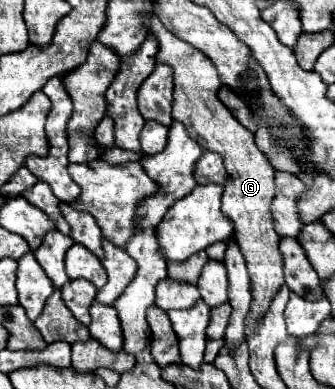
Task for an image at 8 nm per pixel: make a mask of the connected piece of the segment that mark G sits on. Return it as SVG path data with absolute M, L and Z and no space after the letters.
M157 17L149 19L151 27L149 33L155 35L159 39L159 53L157 53L157 61L161 63L169 63L175 69L175 93L173 93L173 119L183 123L187 127L187 133L191 137L195 137L199 141L199 145L207 151L215 151L223 157L229 180L225 183L225 191L223 191L223 213L235 223L235 241L241 247L241 253L247 261L247 269L251 275L251 283L253 283L253 301L251 301L251 309L247 313L245 319L245 331L255 329L255 319L259 319L259 315L263 315L263 311L267 311L267 307L271 305L271 299L275 297L275 291L279 291L279 287L283 287L283 257L279 253L279 235L273 229L273 217L271 217L271 199L275 197L275 169L271 169L267 157L259 151L259 147L253 141L253 133L247 131L233 115L231 111L219 101L217 91L221 87L219 75L215 71L215 65L209 63L209 59L195 51L195 47L191 47L189 43L177 39L171 31L167 31L163 27L163 23Z

